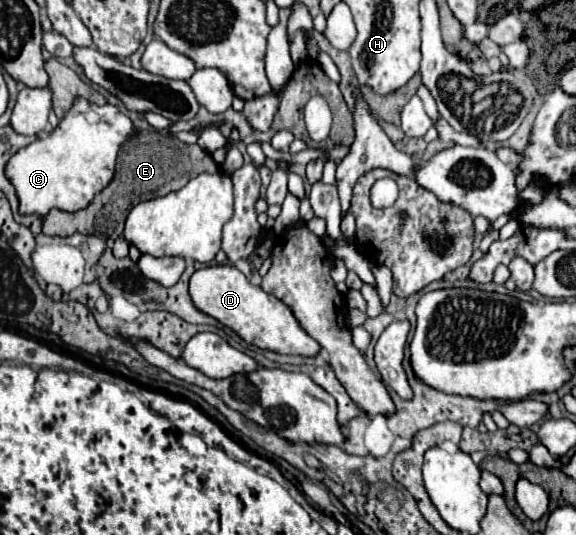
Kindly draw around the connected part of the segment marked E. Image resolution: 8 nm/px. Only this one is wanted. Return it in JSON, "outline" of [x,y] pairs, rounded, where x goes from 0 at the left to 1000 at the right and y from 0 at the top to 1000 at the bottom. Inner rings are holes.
{"outline":[[[245,243],[231,250],[227,258],[220,258],[220,265],[210,273],[203,288],[200,333],[182,355],[175,355],[158,374],[158,385],[134,396],[106,396],[99,389],[85,393],[85,400],[75,407],[75,437],[123,441],[137,434],[137,437],[168,437],[168,445],[175,449],[207,445],[214,437],[217,407],[234,381],[314,355],[328,340],[328,333],[345,329],[349,321],[370,325],[377,318],[380,310],[370,303],[366,288],[349,280],[342,269],[339,273],[318,269],[314,262],[307,262],[304,254],[290,247],[280,250],[273,243],[262,243],[262,247]]]}

